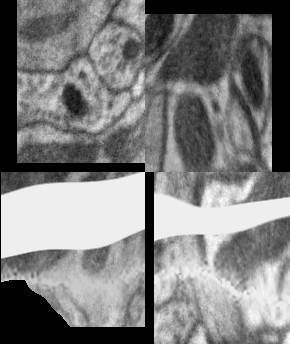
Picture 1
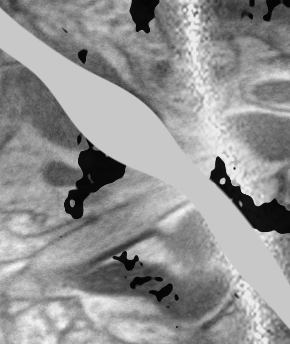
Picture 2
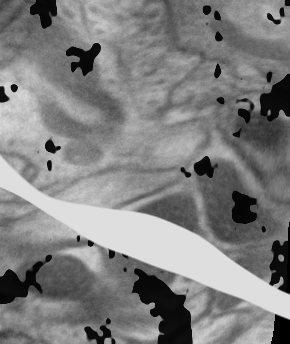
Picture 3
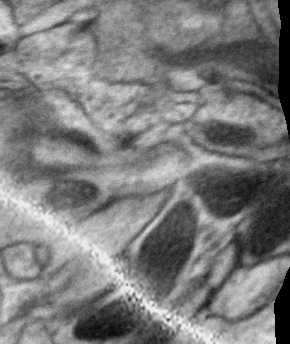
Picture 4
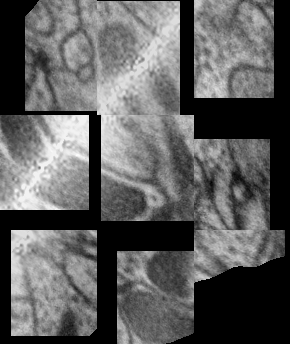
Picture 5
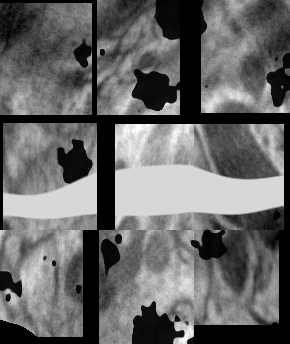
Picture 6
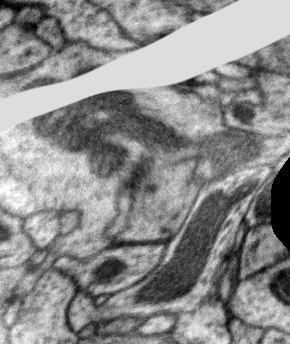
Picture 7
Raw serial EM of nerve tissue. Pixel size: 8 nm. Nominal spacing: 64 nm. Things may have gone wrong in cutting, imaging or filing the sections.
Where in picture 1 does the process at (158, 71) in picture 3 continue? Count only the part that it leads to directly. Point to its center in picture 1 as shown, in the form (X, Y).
(79, 100)

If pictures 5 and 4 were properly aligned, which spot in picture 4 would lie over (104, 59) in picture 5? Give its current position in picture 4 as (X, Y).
(22, 166)

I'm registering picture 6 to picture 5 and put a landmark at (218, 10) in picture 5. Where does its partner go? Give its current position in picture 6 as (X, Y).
(37, 225)

